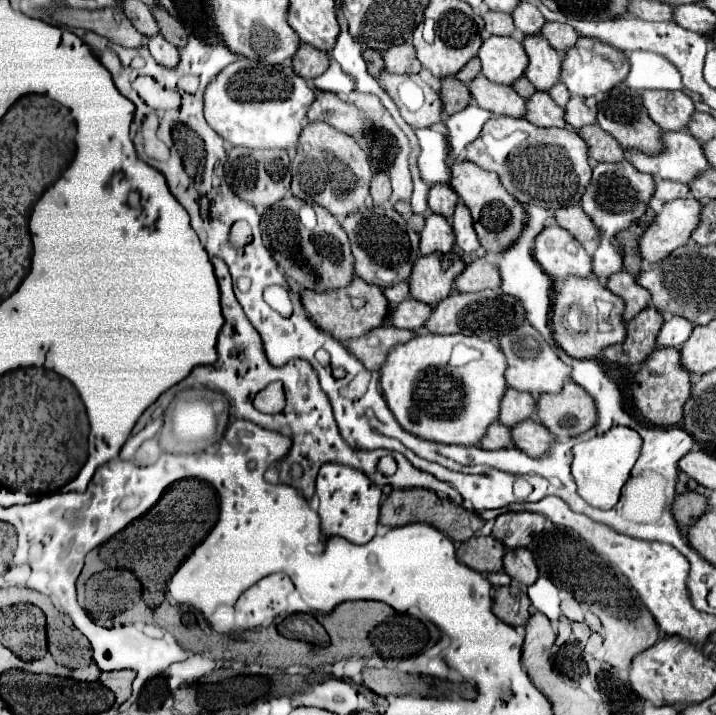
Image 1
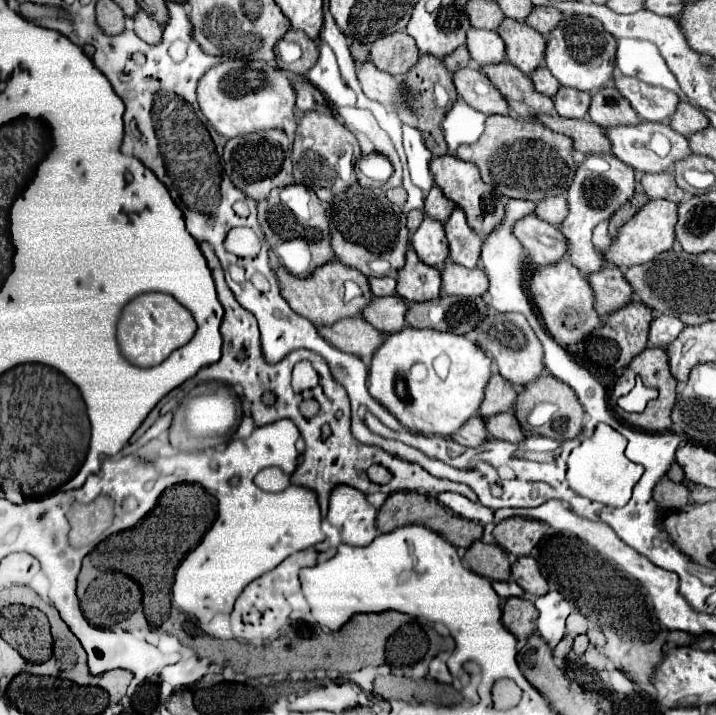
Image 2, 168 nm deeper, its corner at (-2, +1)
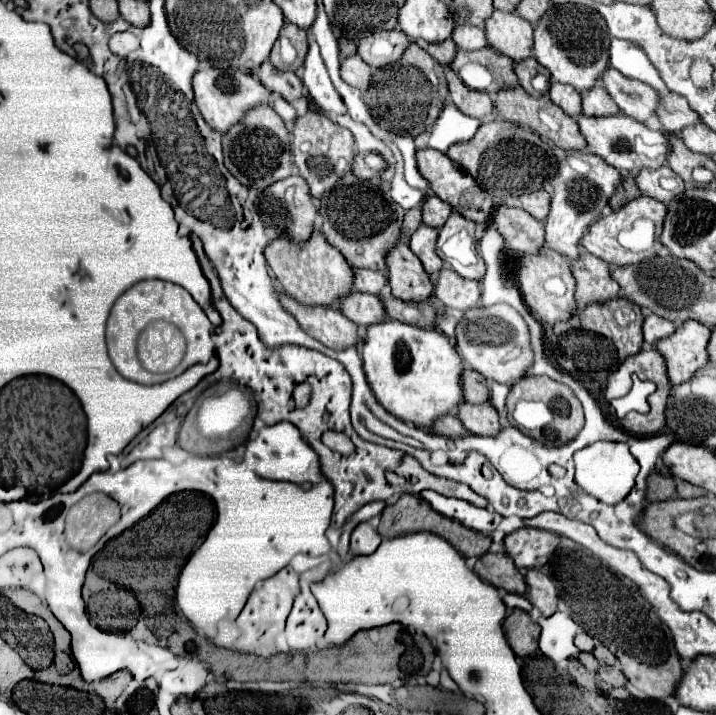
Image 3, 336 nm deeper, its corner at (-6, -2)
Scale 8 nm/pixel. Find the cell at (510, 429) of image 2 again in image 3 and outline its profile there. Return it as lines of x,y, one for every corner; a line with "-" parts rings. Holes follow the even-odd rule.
461,402
457,406
457,414
455,416
463,422
463,426
471,434
493,436
493,434
497,434
497,430
501,430
497,410
489,402
483,402
483,404

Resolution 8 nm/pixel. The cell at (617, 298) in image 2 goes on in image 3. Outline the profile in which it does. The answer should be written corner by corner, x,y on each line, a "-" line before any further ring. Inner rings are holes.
583,252
577,260
571,260
571,272
577,280
575,300
579,308
619,296
619,284
611,278
607,262

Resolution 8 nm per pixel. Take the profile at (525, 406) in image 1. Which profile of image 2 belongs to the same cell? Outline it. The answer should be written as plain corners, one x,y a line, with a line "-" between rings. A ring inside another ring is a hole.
493,369
493,377
485,389
485,399
481,403
481,415
483,417
493,417
499,413
505,413
513,409
517,399
517,391
511,383
507,383
497,369

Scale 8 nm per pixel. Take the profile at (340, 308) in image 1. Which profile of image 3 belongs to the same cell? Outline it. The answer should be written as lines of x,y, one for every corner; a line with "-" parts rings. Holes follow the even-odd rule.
313,230
307,242
291,242
289,238
275,238
265,248
267,264
271,266
275,278
283,290
295,300
309,306
329,306
335,304
341,296
349,294
353,288
353,270
347,260
335,250
319,230

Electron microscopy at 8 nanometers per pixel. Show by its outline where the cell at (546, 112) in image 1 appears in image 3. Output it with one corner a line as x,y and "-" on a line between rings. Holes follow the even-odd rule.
487,46
483,50
475,50
475,52
457,50
455,58
449,62
449,68
459,72
459,68
467,62
477,62
491,72
493,80
487,86
487,94
491,94
491,96
495,96
505,86
515,86
517,84
517,76
513,72
513,60
495,52
491,46

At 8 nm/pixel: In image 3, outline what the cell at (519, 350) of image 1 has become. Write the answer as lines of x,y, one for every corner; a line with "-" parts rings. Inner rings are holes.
491,306
491,308
475,308
463,314
455,328
457,344
463,362
485,376
485,380
495,380
501,384
511,384
523,378
533,362
533,350
529,344
529,330
523,318
509,306

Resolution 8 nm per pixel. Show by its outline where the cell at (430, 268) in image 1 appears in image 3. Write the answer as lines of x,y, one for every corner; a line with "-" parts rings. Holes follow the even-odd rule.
397,242
385,256
389,278
387,284
391,286
391,294
399,300
415,300
423,302
429,300
433,292
433,282
429,274
423,270
419,258
411,252
405,242

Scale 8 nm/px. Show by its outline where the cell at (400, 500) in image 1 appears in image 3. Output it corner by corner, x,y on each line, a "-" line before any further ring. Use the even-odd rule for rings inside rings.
403,494
393,506
387,506
381,514
381,524
379,524
379,534
381,538
395,538
401,534
409,534
409,532
433,532
441,538
445,538
457,552
461,552
463,556
475,556
479,558
481,554
485,554
491,546
491,538
483,536
475,530
469,530
465,526
461,526
459,522
435,512
429,502
425,502
419,496
411,496
411,494

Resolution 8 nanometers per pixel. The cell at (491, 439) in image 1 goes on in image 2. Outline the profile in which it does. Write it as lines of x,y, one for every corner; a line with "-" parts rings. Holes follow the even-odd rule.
475,415
451,439
461,443
461,445
465,445
465,447
479,447
481,443
485,443
489,439
489,431
487,431
485,419
481,415

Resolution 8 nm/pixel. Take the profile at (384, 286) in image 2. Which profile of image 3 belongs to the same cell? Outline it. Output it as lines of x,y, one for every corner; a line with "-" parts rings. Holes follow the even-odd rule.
359,268
353,270
353,288
357,292
367,292
367,294
379,294
381,288
387,284
387,278
381,272

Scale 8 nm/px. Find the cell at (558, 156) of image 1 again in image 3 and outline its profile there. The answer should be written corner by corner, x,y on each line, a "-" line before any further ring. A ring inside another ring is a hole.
503,120
481,124
475,138
451,146
447,150
447,156
457,162
467,174
471,174
475,182
479,182
479,186
485,188
493,198
521,196
539,190
555,176
557,168
557,160
555,156
551,156
551,148
547,148
547,142
541,140
539,134

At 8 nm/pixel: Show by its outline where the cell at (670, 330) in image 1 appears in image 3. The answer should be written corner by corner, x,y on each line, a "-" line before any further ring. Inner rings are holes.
649,314
643,320
643,336
645,336
645,342
649,342
649,344
655,344
661,338
667,338
667,334
671,334
673,330
675,330
673,322
659,318
655,314

